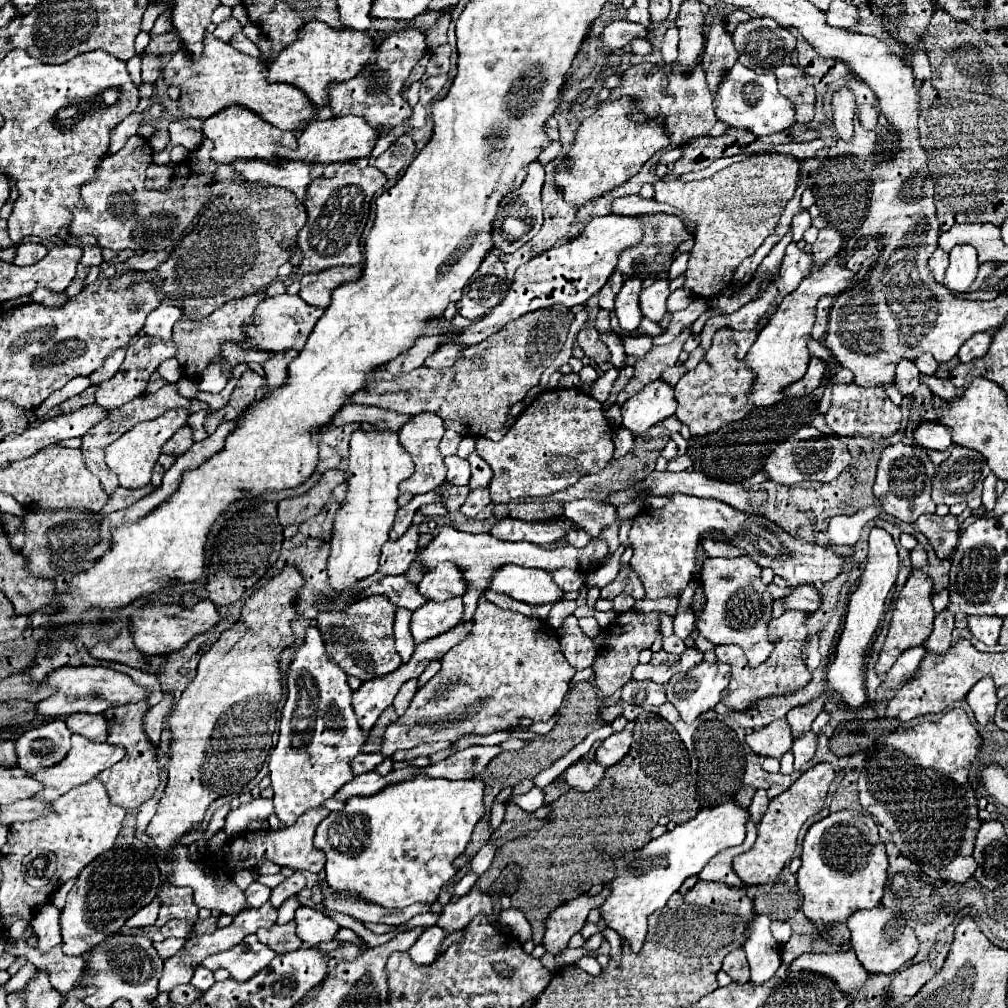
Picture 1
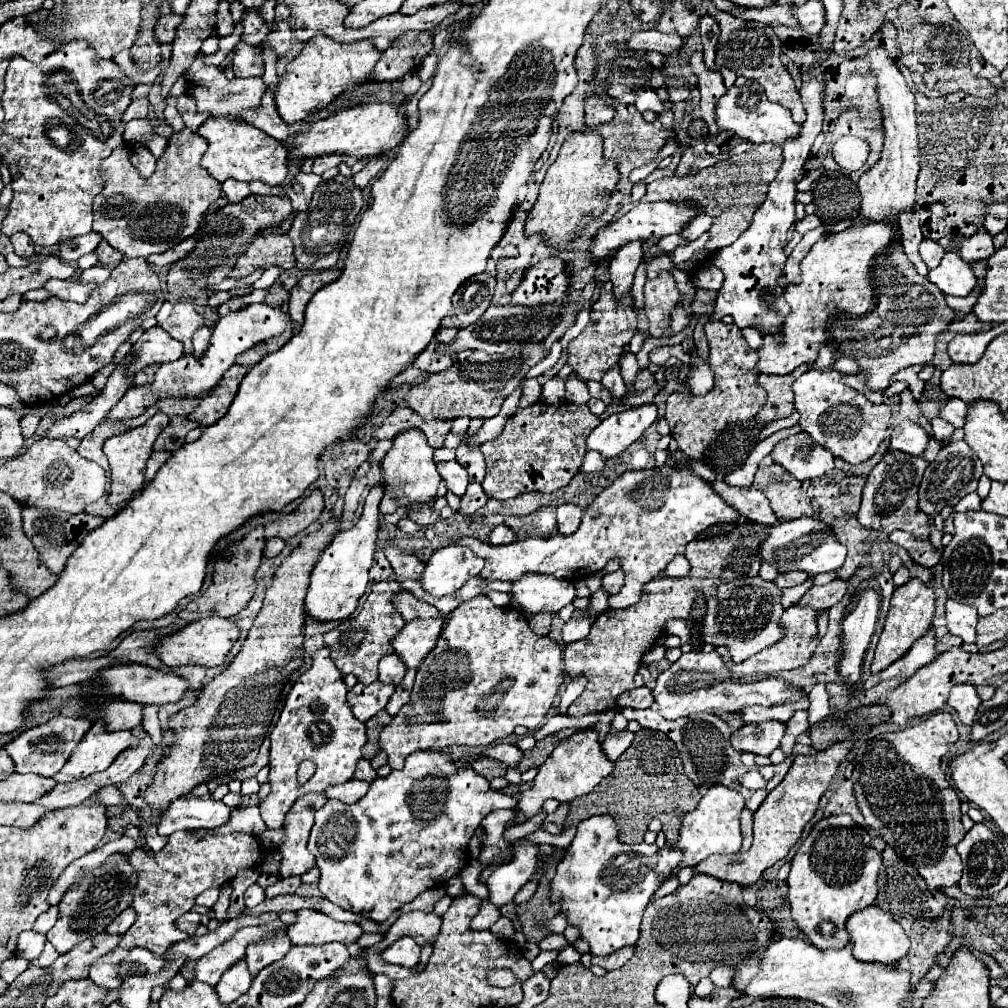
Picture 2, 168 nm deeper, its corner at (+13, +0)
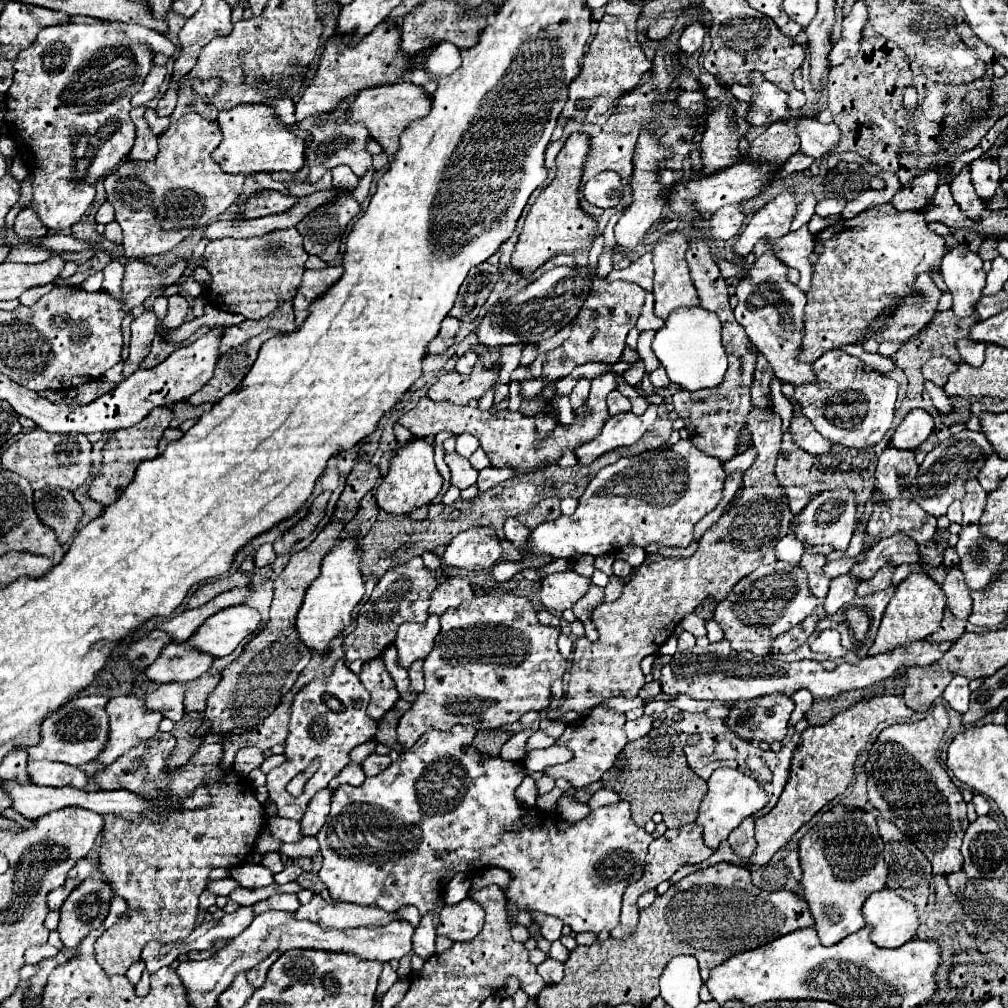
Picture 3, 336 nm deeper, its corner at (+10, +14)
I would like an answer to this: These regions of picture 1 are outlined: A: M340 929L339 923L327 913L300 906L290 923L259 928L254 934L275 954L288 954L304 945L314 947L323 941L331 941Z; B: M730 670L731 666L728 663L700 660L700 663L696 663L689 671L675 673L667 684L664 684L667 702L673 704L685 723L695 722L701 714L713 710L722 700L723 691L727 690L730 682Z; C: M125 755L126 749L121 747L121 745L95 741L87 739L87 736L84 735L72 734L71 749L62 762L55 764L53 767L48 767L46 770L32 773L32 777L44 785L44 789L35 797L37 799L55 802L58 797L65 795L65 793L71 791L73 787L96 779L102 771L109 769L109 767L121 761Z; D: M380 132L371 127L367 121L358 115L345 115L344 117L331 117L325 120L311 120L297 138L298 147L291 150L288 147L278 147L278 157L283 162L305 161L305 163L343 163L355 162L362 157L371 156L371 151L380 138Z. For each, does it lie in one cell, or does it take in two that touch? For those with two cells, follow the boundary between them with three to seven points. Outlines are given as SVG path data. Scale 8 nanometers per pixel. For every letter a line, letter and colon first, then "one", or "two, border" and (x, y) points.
A: two, border (294, 920), (295, 932), (305, 944)
B: one
C: one
D: one

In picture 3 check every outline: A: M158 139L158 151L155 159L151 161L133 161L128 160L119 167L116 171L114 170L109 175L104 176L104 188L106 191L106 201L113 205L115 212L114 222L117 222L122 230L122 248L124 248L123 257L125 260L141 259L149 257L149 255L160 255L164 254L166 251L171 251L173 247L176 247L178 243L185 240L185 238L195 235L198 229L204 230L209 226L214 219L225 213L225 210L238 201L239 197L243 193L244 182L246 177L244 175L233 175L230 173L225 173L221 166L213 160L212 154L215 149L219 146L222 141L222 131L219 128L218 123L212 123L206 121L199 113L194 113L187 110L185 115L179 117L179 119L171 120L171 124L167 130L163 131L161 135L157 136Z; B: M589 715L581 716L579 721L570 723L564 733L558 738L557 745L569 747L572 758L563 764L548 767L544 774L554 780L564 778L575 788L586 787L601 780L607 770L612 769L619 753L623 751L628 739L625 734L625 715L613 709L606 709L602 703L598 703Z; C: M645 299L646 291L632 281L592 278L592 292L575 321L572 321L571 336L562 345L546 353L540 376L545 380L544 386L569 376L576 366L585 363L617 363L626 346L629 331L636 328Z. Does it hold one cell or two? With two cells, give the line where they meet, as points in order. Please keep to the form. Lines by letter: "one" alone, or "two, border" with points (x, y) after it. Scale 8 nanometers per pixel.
A: one
B: one
C: one

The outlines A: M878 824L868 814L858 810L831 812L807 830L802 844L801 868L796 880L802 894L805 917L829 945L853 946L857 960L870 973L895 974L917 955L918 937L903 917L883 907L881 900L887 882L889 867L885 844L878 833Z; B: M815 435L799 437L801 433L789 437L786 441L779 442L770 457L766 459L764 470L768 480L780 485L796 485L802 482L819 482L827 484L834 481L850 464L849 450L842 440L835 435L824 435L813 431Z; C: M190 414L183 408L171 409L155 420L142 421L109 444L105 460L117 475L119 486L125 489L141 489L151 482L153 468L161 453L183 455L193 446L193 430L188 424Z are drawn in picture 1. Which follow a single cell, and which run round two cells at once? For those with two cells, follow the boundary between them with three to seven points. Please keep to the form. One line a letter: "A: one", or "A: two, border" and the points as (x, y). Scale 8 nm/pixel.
A: two, border (881, 905), (856, 910), (846, 920), (846, 926), (850, 933), (849, 944)
B: one
C: two, border (187, 424), (184, 423), (162, 445), (160, 449), (162, 452)

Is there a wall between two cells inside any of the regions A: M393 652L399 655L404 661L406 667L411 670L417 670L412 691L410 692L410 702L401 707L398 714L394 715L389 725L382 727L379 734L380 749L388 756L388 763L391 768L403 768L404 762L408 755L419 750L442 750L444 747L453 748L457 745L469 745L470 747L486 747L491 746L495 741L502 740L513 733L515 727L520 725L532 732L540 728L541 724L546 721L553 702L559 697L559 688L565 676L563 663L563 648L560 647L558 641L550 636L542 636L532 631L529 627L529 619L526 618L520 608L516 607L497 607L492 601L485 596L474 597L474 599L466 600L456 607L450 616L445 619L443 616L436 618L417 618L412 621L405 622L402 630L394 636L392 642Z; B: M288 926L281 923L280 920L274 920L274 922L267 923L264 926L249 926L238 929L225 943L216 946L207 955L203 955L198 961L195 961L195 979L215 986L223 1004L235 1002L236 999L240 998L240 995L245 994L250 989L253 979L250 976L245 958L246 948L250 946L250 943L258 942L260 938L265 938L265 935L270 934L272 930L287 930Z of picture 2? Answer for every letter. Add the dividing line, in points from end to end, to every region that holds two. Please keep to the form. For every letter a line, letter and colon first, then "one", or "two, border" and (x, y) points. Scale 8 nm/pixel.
A: two, border (446, 619), (436, 639), (436, 643), (425, 655), (417, 669)
B: two, border (244, 958), (231, 965), (220, 976), (215, 986)

